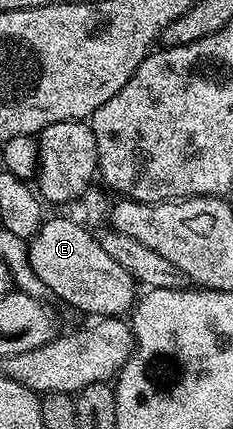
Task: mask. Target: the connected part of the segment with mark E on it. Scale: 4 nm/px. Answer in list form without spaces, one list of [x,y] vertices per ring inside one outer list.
[[[59,214],[44,219],[27,246],[33,274],[45,282],[48,293],[64,300],[79,312],[88,312],[91,318],[126,317],[134,309],[137,299],[135,279],[105,250],[101,250],[99,237],[90,227],[67,219]]]

